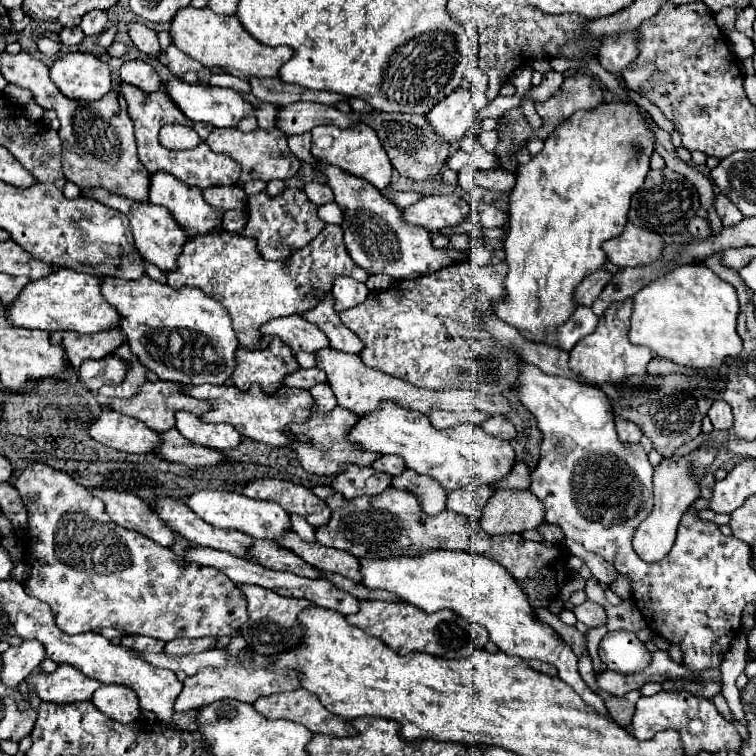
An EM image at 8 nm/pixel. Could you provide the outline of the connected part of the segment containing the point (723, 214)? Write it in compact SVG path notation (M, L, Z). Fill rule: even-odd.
M722 194L716 196L714 206L716 206L716 212L718 212L718 216L720 216L724 226L736 226L742 220L742 214L738 212L738 208L726 196L722 196Z

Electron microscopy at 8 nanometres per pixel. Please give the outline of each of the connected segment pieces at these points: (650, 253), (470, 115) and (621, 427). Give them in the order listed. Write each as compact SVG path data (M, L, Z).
M630 222L626 224L620 236L610 238L602 244L602 250L606 252L608 260L620 268L650 264L662 254L662 248L664 248L662 236L646 228L638 228Z
M466 90L466 92L452 92L450 96L446 96L426 114L426 120L434 128L438 140L454 142L470 130L470 126L474 124L474 116L476 110Z
M618 418L618 436L620 436L622 442L638 442L642 432L640 432L640 428L634 422Z

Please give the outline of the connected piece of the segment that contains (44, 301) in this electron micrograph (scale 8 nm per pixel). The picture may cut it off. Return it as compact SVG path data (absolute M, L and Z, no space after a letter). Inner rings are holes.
M58 268L46 278L28 282L16 304L6 310L10 312L12 324L46 332L70 330L78 334L94 334L118 328L122 320L122 316L104 300L100 292L100 280L92 274L78 274L70 268Z

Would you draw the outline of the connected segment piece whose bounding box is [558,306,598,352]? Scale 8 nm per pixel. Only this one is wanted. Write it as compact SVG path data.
M578 306L574 314L562 324L562 328L558 328L558 348L570 352L578 340L596 330L596 324L598 318L594 316L594 312L586 306Z

